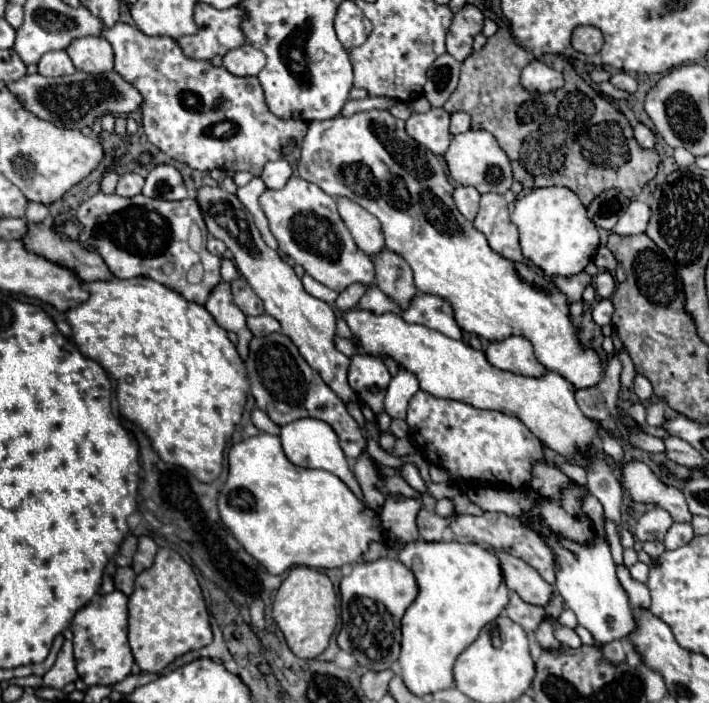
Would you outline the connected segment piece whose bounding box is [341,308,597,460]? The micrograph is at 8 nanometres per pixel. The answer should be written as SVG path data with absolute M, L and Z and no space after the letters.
M351 308L341 318L359 340L365 354L375 358L393 358L401 368L413 372L421 390L437 396L465 402L473 408L499 410L519 418L543 444L569 460L581 460L583 452L597 438L595 422L581 414L575 402L575 388L557 372L545 372L539 378L527 378L491 366L483 352L473 350L461 340L443 336L423 324L409 324L395 312L373 314L369 310Z

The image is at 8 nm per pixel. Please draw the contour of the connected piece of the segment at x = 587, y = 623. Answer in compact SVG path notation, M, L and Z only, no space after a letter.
M543 528L541 534L545 542L555 550L555 570L557 570L555 590L561 594L568 608L575 613L578 624L587 628L599 644L627 638L637 628L637 624L633 618L629 596L615 574L617 566L611 558L609 544L601 536L595 536L591 544L577 544L565 538L557 538L547 528Z

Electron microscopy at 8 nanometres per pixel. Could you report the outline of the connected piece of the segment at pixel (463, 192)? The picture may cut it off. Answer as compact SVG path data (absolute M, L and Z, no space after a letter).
M457 186L453 190L453 200L455 200L455 206L457 210L467 218L467 220L473 220L477 216L477 210L479 210L479 198L481 194L471 188L471 186Z

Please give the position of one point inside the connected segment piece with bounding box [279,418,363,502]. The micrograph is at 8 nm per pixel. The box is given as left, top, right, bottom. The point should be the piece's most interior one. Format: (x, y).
(308, 443)

